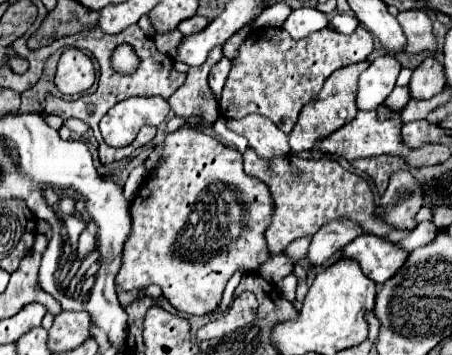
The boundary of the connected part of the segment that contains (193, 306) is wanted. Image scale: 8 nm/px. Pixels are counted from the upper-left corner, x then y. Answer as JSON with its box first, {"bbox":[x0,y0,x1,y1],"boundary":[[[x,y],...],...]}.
{"bbox":[115,123,273,315],"boundary":[[[185,123],[165,137],[163,155],[139,187],[129,213],[131,231],[123,247],[121,269],[115,277],[117,283],[123,289],[141,289],[155,283],[173,307],[189,315],[213,311],[221,303],[223,289],[235,271],[257,271],[271,259],[265,243],[265,231],[273,219],[273,197],[269,187],[243,171],[239,151],[201,133],[195,123]]]}

